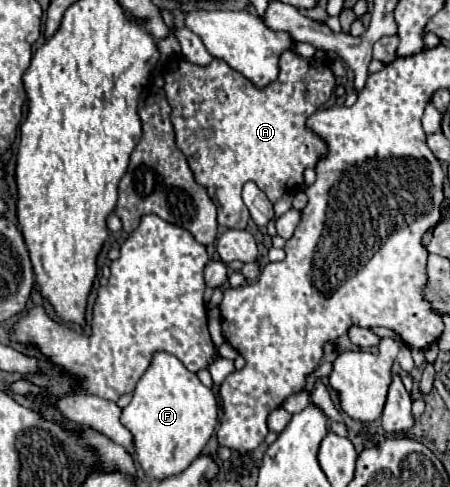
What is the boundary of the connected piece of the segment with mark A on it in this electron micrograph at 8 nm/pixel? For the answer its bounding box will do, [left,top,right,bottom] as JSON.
[164,51,336,229]

